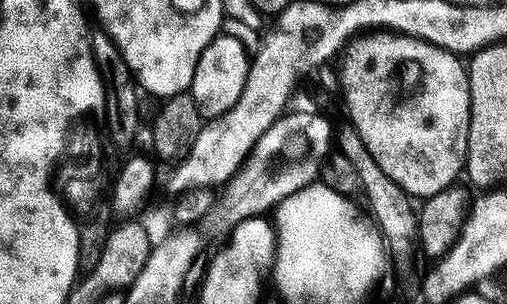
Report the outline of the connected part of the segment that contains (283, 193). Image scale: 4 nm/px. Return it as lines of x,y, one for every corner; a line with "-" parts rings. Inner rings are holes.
285,111
276,119
274,126
258,138
244,161
244,167
236,171
223,189
224,202
221,206
219,203
218,212
220,208
220,220
225,226
267,213
290,198
290,194
302,190
307,184
317,183
321,167
334,148
334,127
326,117
316,112
292,111

